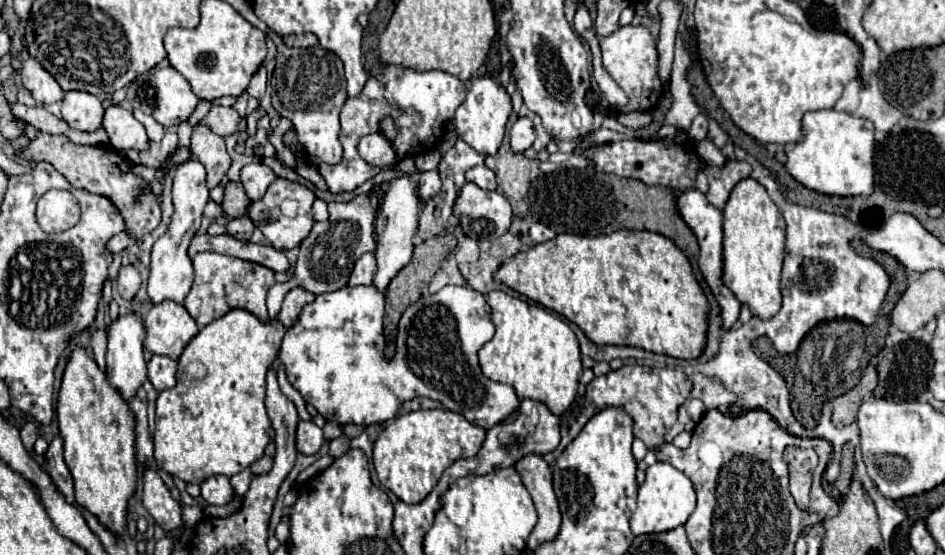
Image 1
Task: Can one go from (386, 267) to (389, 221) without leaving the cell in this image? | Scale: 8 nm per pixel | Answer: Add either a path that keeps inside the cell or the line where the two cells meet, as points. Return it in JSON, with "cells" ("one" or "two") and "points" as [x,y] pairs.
{"cells":"one","points":[[391,244]]}

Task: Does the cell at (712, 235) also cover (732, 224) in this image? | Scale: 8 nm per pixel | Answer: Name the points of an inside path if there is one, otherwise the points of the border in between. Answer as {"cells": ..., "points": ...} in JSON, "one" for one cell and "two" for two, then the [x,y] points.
{"cells":"two","points":[[722,210],[724,233],[723,281],[725,282],[725,285],[735,294],[735,297],[737,297],[737,299],[742,304]]}

